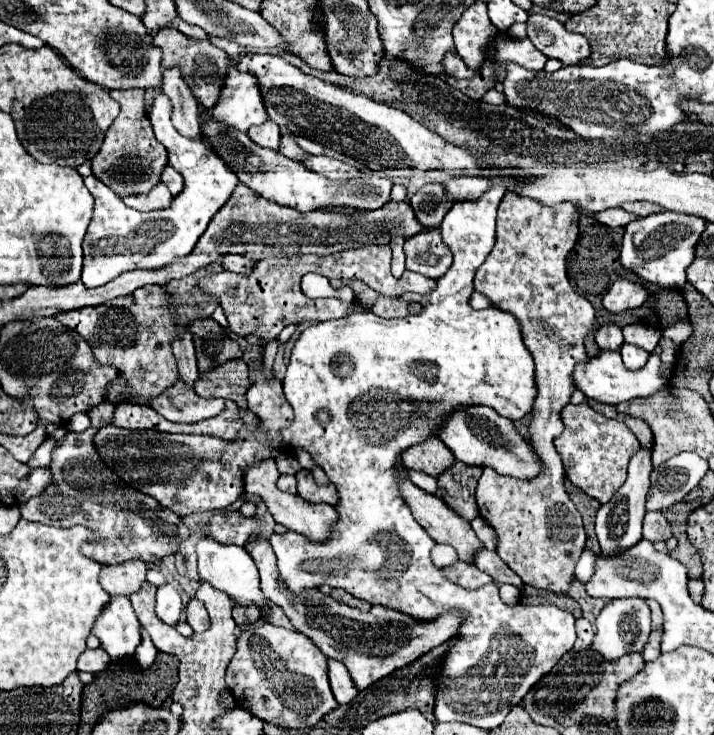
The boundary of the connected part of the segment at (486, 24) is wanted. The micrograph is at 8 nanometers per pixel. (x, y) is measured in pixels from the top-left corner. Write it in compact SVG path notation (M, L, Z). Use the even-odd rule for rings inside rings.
M476 1L472 7L468 7L460 21L454 27L454 43L458 55L468 61L470 67L476 67L480 63L480 47L496 33L498 29L490 23L486 3Z

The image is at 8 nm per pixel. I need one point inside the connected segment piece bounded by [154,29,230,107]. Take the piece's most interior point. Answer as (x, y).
(204, 66)

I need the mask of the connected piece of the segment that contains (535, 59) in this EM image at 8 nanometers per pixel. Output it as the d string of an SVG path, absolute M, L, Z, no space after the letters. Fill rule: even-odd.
M510 35L494 37L484 49L484 57L488 63L494 65L494 79L496 81L504 81L508 63L516 63L516 65L530 69L530 71L542 71L546 59L548 59L532 45L532 41L528 37L516 39Z

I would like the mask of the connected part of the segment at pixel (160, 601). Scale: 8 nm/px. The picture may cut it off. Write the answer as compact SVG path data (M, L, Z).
M170 583L160 585L156 591L156 617L167 625L175 626L180 621L182 612L180 593Z

